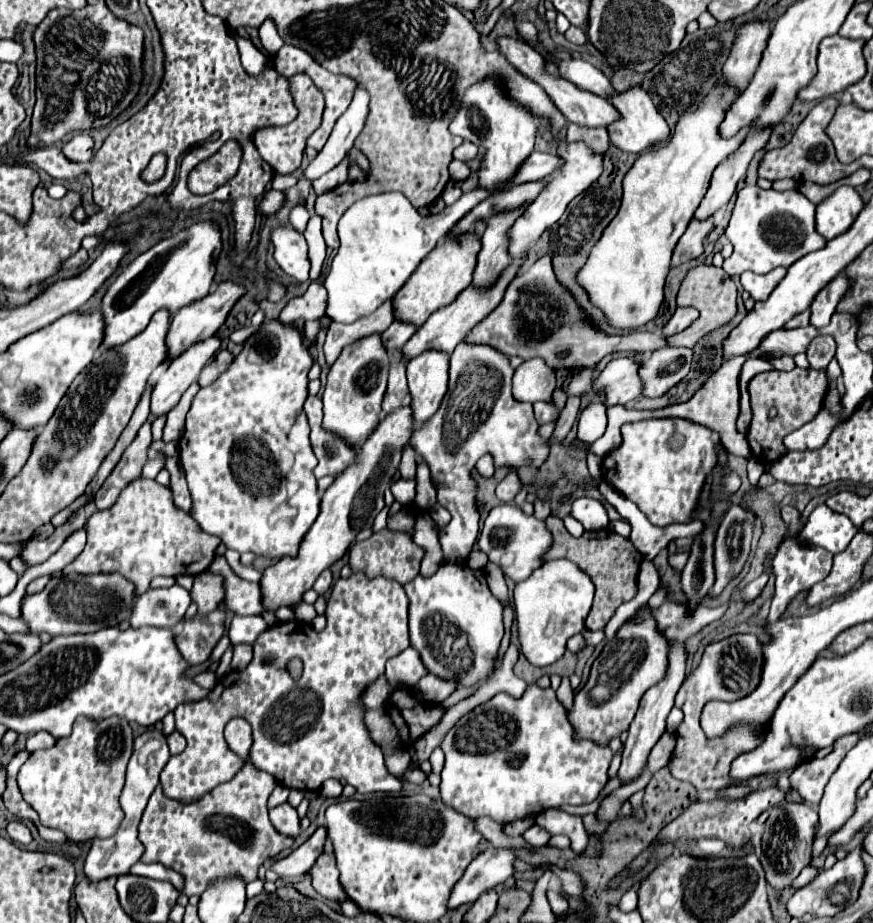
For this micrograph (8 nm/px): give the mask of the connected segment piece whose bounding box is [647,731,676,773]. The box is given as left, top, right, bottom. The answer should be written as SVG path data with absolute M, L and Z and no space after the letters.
M668 731L662 735L662 737L658 740L656 745L653 747L647 762L647 769L651 773L655 773L662 767L665 767L672 755L672 751L676 745L676 739L672 735L672 738Z

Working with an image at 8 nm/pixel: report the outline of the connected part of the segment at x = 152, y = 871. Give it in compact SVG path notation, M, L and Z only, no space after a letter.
M136 863L130 867L128 871L130 875L138 875L138 877L148 877L148 879L156 879L156 881L170 881L176 889L180 889L180 883L184 883L184 879L180 879L180 875L176 875L176 871L160 865L160 863Z

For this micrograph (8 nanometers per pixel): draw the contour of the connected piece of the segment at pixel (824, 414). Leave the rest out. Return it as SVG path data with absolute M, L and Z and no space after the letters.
M826 409L820 411L820 415L816 415L816 419L812 423L806 423L804 427L800 427L796 431L796 435L788 435L784 437L784 445L792 451L792 449L816 449L824 445L824 439L830 435L832 427L840 423L840 419L832 417Z

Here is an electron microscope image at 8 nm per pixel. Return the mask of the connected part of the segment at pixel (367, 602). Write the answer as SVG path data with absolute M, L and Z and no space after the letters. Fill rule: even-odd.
M352 573L348 579L340 577L334 583L324 615L328 619L328 625L322 633L314 631L312 625L298 619L268 627L254 641L254 657L246 669L226 673L200 703L184 703L184 707L178 707L174 711L176 731L186 737L188 745L184 753L170 757L160 775L160 785L170 799L196 801L214 787L230 781L244 767L246 761L232 753L224 741L224 725L234 717L246 719L252 727L252 747L248 761L256 769L274 775L276 781L288 789L318 791L326 779L344 779L362 795L376 791L400 791L402 783L386 771L384 755L364 727L364 709L360 707L360 697L364 689L384 673L386 661L402 653L410 645L408 597L402 585L394 579L368 579L364 573ZM268 655L274 661L270 665L264 665L262 659ZM294 657L298 657L304 665L304 671L298 679L292 679L292 675L288 673L288 661Z

